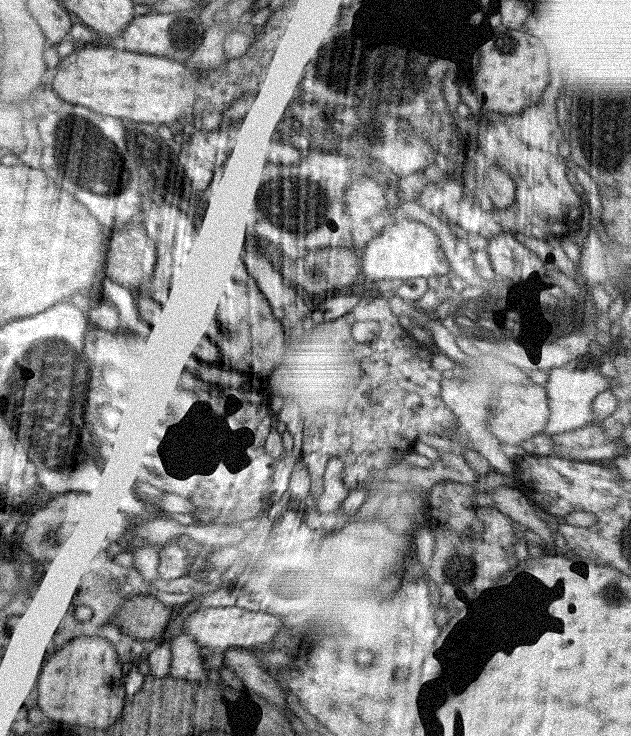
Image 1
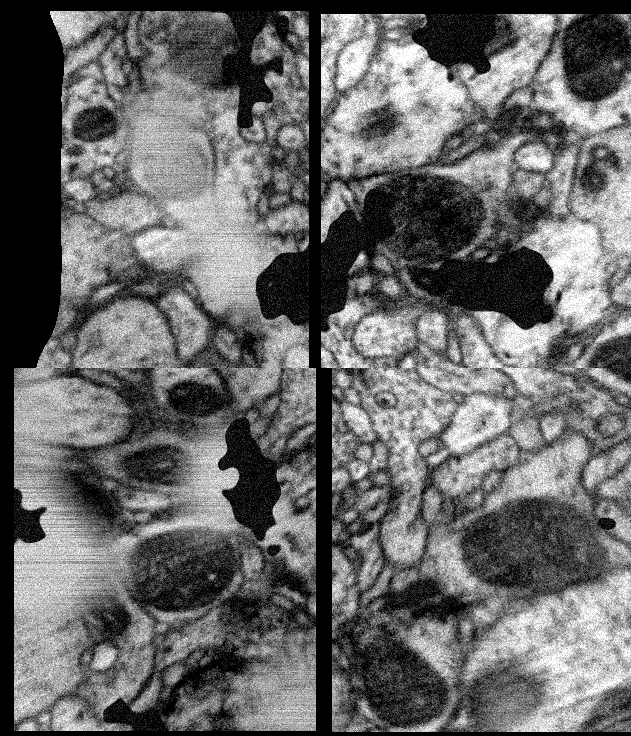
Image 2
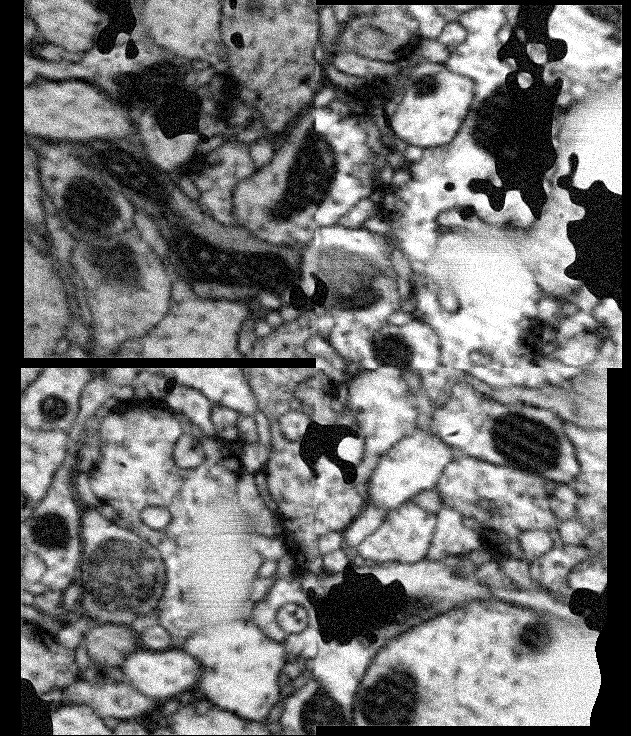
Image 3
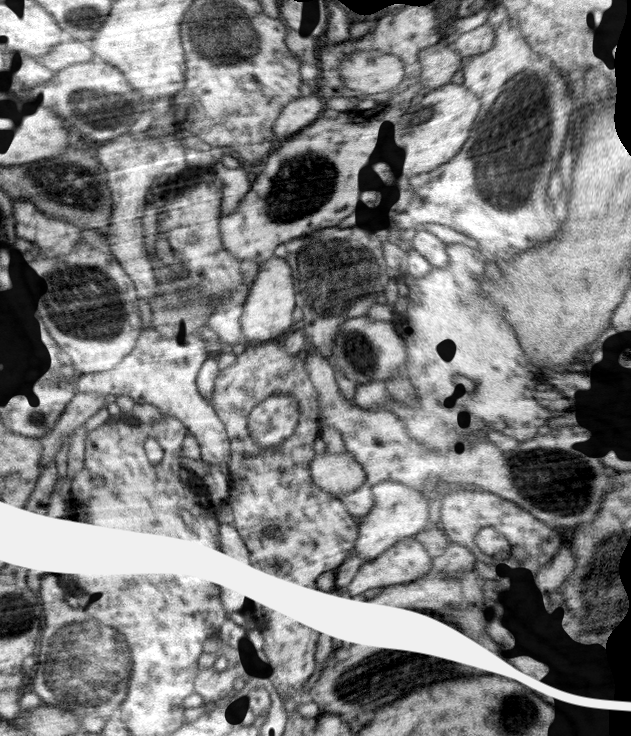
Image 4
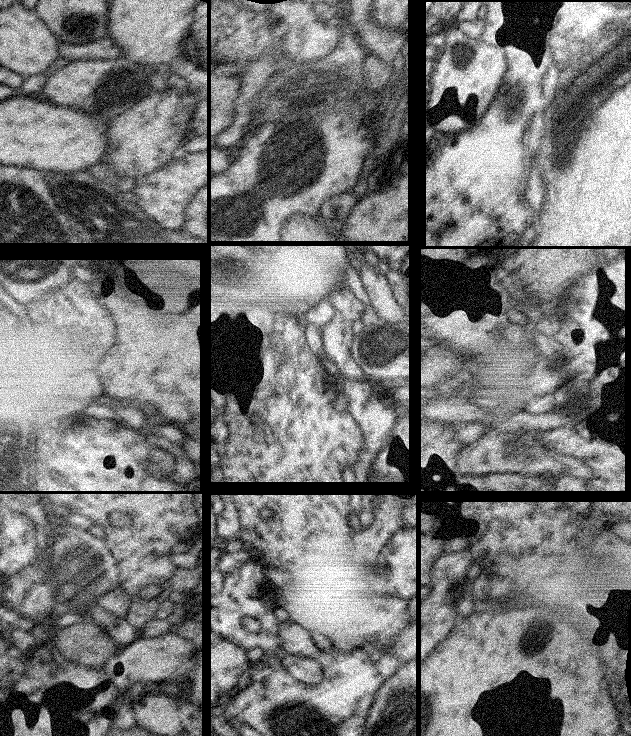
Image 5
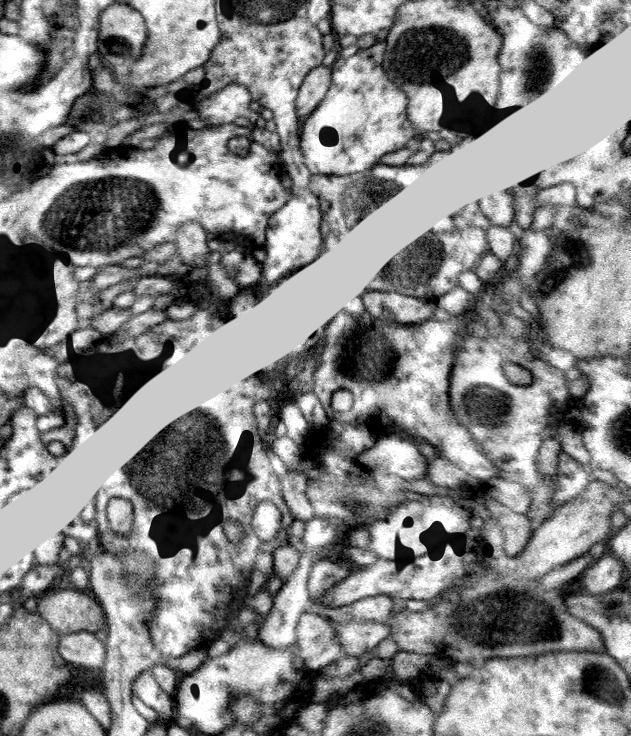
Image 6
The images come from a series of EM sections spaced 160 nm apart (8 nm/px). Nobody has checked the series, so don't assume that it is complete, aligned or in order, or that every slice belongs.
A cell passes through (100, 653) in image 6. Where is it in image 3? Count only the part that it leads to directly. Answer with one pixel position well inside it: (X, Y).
(159, 675)

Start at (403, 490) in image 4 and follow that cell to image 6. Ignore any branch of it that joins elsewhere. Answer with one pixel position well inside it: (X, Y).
(419, 526)

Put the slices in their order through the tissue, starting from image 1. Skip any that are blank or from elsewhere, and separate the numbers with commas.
1, 5, 3, 4, 2, 6

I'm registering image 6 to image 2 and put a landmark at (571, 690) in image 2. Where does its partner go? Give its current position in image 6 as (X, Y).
(503, 735)

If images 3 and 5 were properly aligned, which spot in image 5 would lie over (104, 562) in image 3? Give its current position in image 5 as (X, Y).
(62, 561)

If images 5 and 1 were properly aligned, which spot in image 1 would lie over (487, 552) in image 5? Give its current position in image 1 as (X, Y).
(552, 520)

